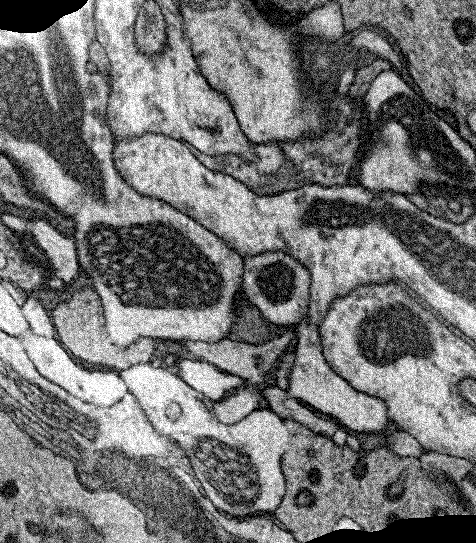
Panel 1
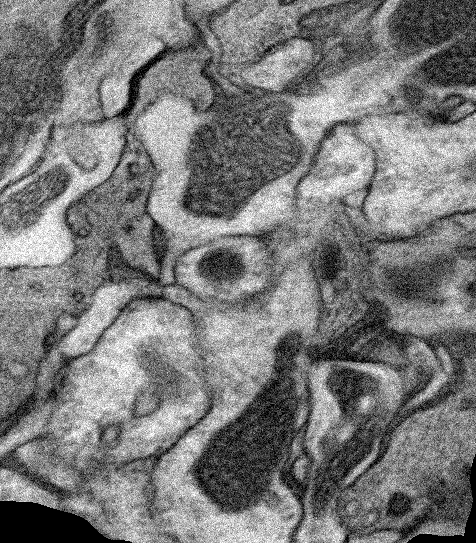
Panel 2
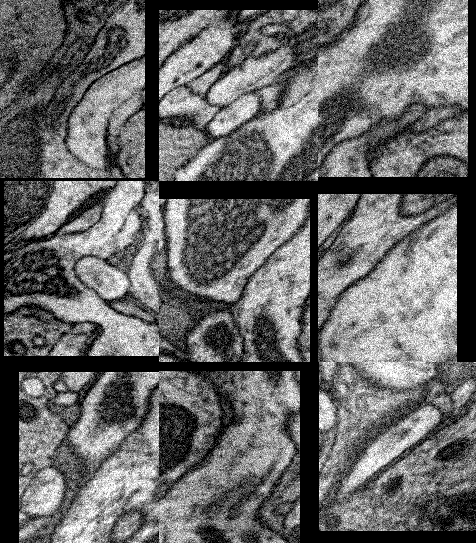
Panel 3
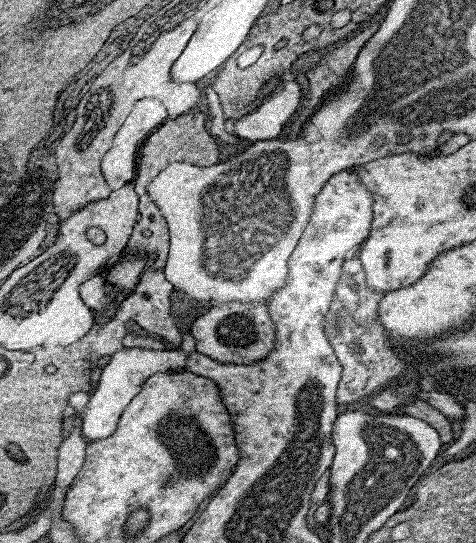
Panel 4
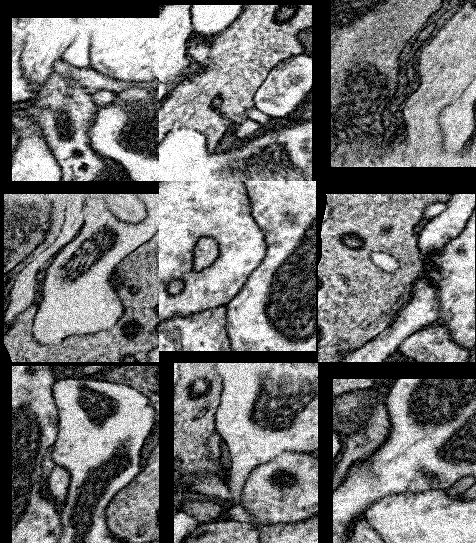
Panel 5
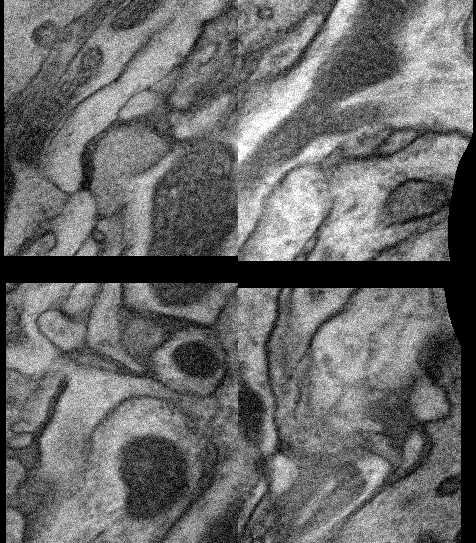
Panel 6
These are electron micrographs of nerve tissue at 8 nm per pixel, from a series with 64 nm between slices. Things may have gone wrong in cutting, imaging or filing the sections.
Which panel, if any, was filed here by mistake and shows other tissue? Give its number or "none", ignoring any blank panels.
none

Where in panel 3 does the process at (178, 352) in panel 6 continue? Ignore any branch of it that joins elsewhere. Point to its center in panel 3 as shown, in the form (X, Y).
(214, 342)

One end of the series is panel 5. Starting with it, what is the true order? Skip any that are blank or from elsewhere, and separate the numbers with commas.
5, 2, 4, 1, 6, 3

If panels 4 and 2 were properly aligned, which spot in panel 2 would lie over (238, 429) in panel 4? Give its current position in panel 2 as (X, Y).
(217, 367)

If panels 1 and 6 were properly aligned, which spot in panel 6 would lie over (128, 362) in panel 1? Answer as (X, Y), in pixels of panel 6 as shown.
(95, 194)

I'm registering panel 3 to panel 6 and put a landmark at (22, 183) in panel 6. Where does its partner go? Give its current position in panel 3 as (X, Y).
(50, 156)

